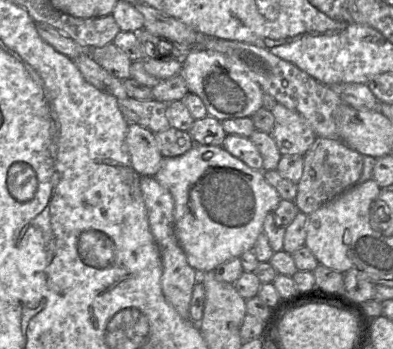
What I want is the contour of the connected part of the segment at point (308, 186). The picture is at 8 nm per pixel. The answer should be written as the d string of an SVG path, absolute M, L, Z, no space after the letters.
M317 137L304 155L303 173L297 183L297 195L294 200L298 211L310 215L357 185L362 175L363 157L341 140Z

